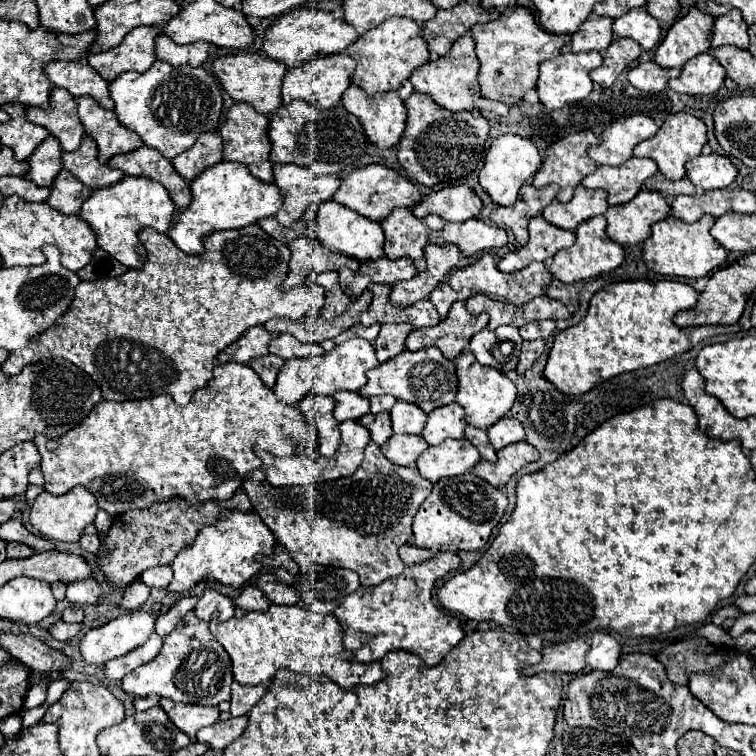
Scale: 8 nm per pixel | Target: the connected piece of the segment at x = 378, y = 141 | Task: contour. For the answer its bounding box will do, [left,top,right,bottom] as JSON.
[343,84,407,150]

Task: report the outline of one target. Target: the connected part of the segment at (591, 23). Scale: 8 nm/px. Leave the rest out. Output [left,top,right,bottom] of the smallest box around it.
[571,14,613,54]

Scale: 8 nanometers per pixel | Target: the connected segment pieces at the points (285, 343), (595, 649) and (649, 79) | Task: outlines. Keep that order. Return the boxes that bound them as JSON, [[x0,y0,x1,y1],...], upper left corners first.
[[269,334,325,360],[587,632,621,672],[627,62,669,92]]

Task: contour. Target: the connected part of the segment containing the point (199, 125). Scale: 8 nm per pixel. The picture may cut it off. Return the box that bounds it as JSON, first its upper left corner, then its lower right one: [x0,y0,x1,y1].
[109,60,223,158]

